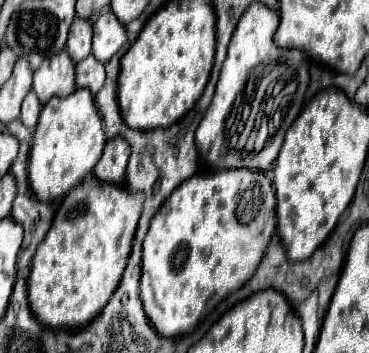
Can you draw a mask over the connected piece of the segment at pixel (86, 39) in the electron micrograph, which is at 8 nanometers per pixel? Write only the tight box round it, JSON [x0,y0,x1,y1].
[66,17,92,63]

